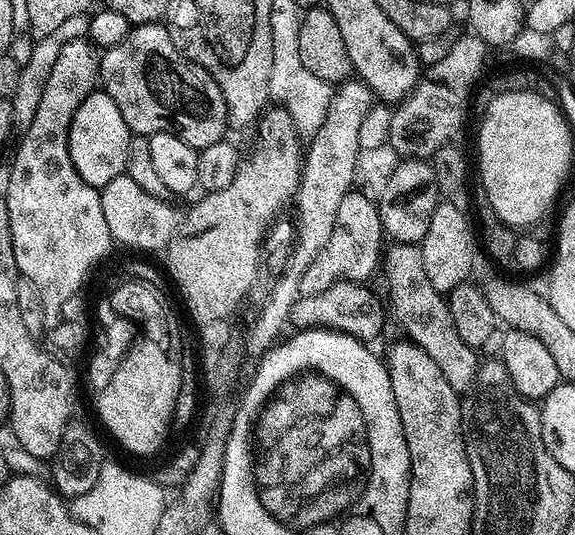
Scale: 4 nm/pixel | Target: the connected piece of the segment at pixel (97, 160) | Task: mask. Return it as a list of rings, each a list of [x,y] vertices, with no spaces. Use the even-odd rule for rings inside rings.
[[[104,89],[93,90],[90,96],[86,96],[86,100],[82,100],[82,108],[74,112],[68,133],[70,160],[74,168],[78,168],[78,176],[82,176],[86,184],[99,188],[110,184],[114,176],[125,173],[129,137],[130,131],[126,120],[122,120],[122,112],[118,112],[118,104],[110,100]]]

